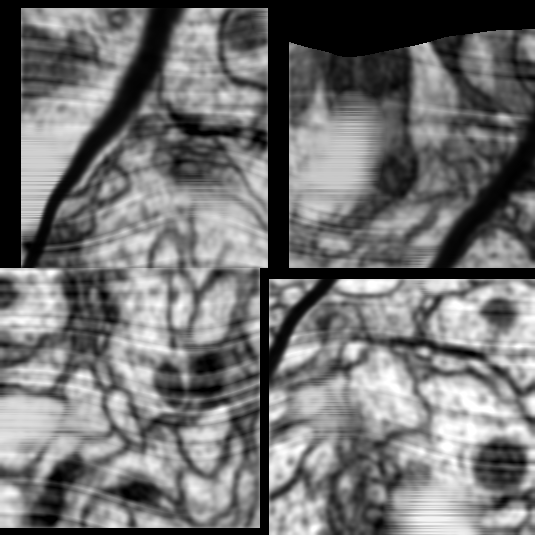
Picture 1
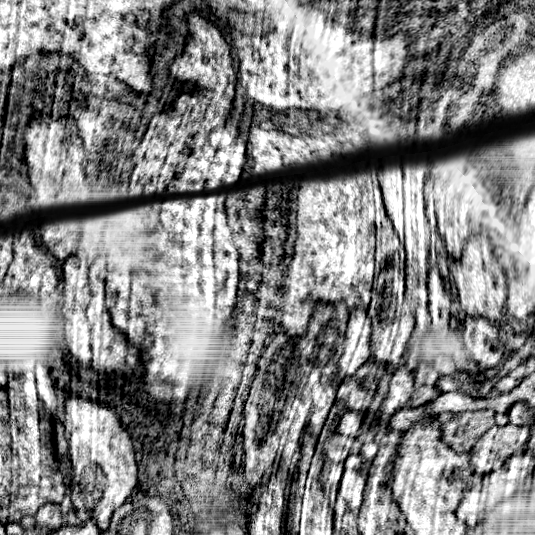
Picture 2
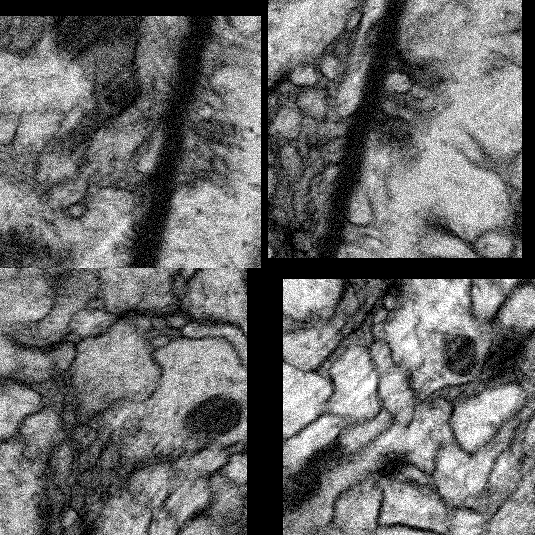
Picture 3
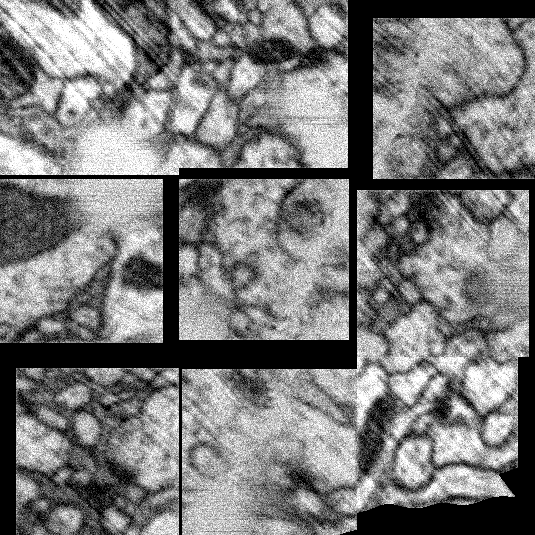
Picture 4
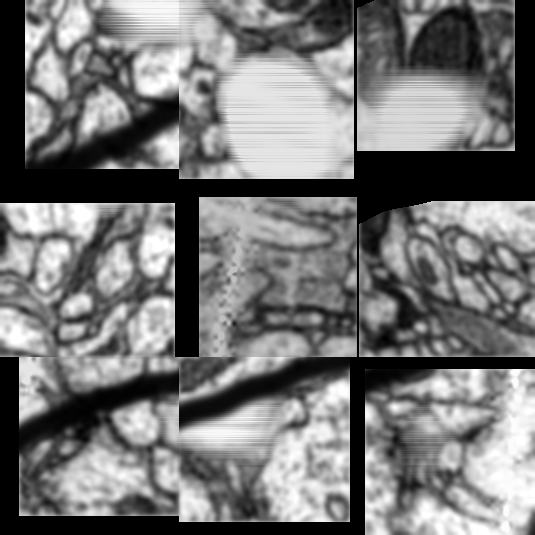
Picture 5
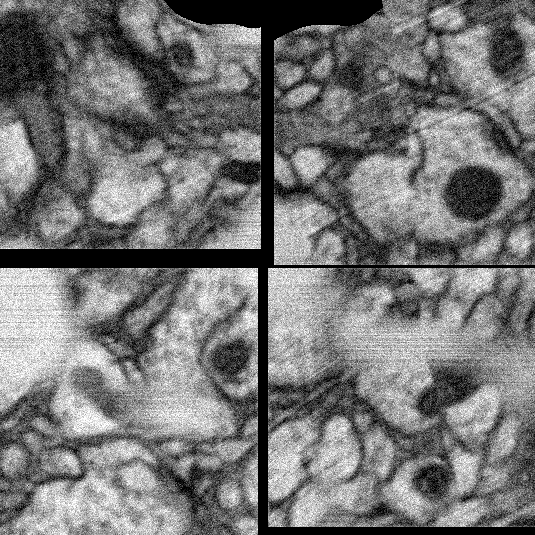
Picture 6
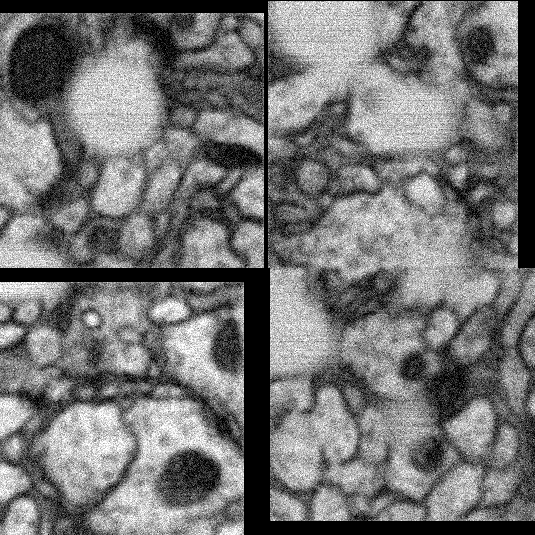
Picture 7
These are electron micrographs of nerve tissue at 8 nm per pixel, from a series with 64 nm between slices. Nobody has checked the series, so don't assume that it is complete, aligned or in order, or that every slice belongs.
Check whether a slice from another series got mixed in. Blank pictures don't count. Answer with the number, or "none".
2

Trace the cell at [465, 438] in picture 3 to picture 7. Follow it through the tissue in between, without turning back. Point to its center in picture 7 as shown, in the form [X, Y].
[473, 431]

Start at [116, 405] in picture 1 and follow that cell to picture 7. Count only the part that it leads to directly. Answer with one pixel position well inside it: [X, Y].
[373, 424]

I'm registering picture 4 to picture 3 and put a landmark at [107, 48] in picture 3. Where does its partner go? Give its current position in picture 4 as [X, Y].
[144, 3]

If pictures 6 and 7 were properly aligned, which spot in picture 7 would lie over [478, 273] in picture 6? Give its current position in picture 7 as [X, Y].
[483, 282]

